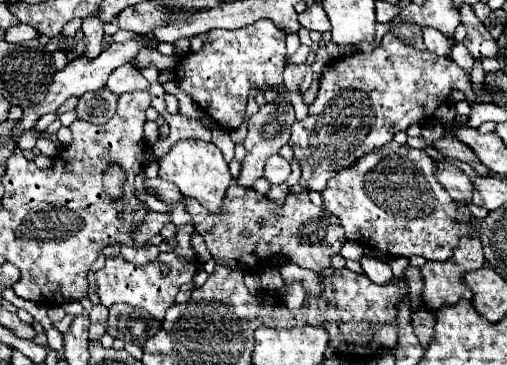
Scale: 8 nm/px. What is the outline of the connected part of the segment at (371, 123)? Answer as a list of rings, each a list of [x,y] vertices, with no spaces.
[[[391,31],[383,35],[381,45],[375,47],[371,53],[357,51],[353,55],[335,59],[331,65],[325,67],[321,75],[321,87],[317,91],[315,101],[309,107],[309,115],[303,121],[295,121],[291,127],[289,143],[293,145],[295,157],[299,159],[303,169],[299,183],[311,191],[323,191],[325,183],[333,175],[351,167],[353,163],[357,163],[357,159],[361,159],[369,151],[375,151],[385,143],[393,141],[395,133],[407,131],[409,125],[413,123],[427,125],[436,108],[447,101],[453,89],[465,91],[469,101],[475,99],[469,75],[463,73],[451,59],[433,55],[431,51],[419,51],[401,41]]]

